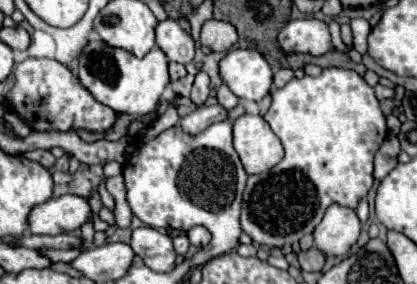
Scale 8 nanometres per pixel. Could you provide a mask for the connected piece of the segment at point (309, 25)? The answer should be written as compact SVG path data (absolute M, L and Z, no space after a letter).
M317 18L291 20L281 30L279 44L285 52L307 52L311 56L323 56L333 48L327 24Z

